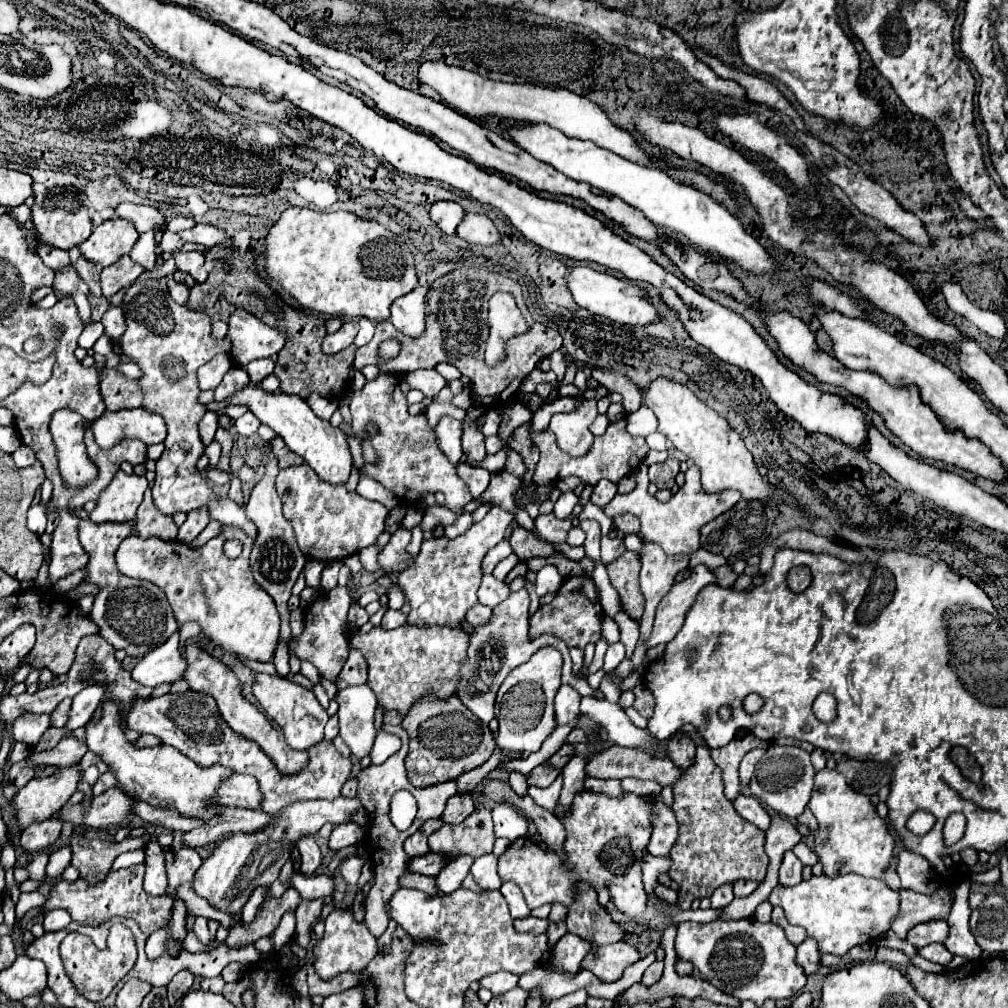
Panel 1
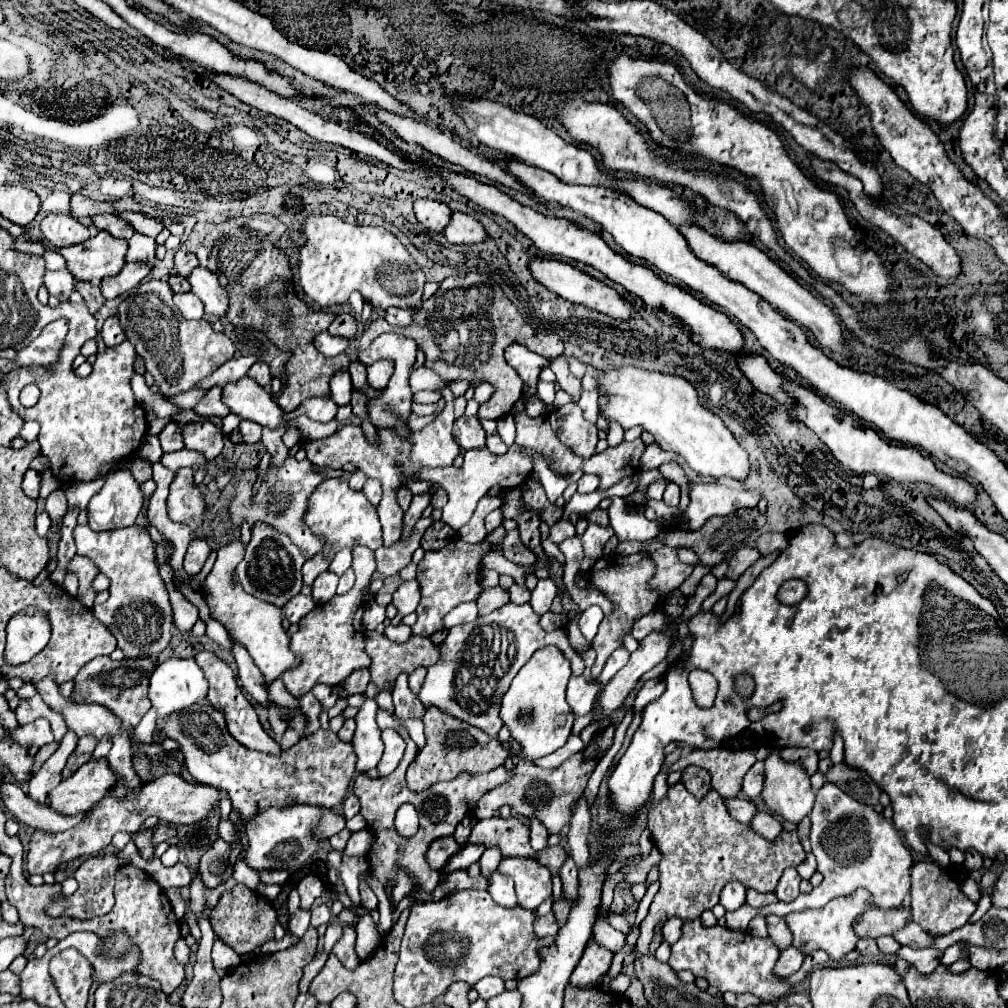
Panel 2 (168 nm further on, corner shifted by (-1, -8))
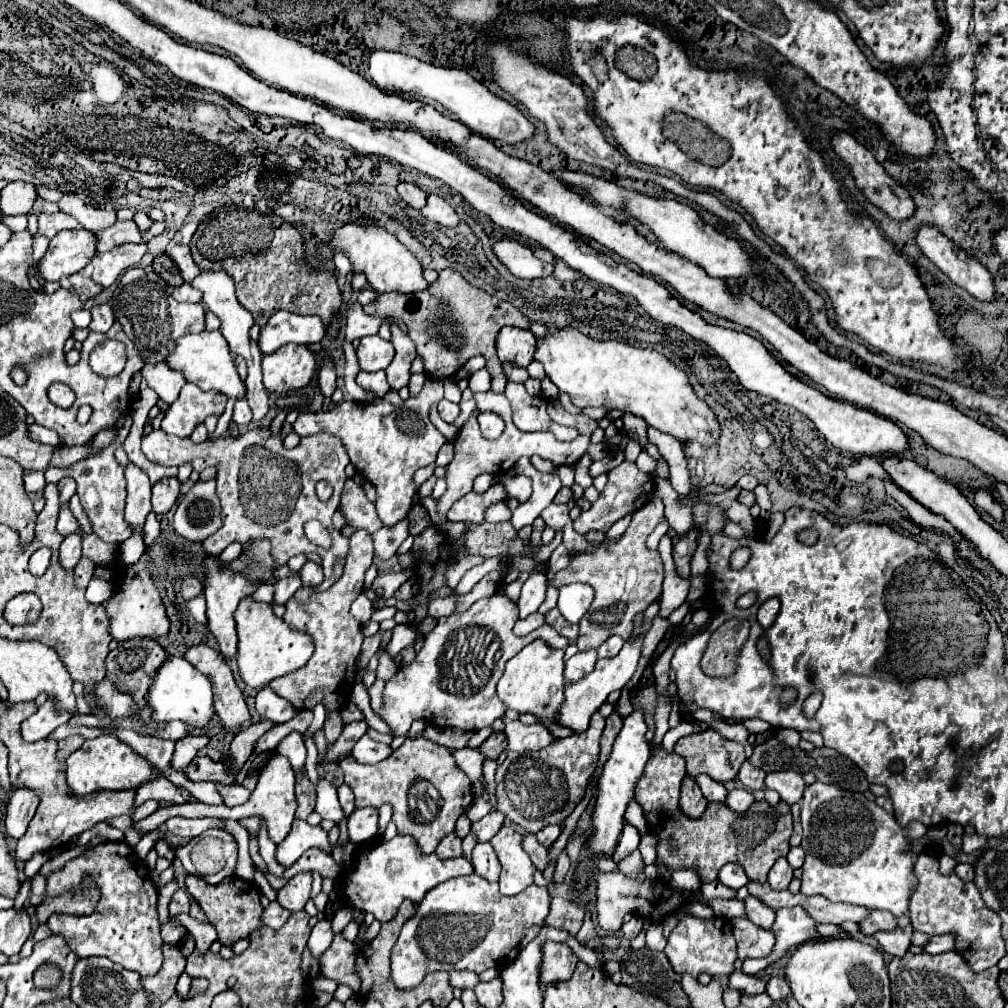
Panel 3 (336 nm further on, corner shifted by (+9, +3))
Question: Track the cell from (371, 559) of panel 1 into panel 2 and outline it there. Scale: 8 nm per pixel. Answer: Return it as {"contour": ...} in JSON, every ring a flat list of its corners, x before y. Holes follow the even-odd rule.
{"contour":[[420,518,412,530,412,536,408,542,396,542,394,546,386,548,386,546,380,546,374,556,376,556,376,574,378,576,396,576,404,566,410,564,412,560,412,554,414,550,420,548,420,538,424,534,424,530,432,524,434,520,432,518]]}

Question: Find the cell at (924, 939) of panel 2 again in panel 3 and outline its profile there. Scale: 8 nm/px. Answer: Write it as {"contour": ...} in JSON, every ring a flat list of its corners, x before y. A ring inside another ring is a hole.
{"contour":[[870,911,870,915,858,923,860,933,864,935,874,935,876,931,892,931,896,925,896,917,888,911]]}

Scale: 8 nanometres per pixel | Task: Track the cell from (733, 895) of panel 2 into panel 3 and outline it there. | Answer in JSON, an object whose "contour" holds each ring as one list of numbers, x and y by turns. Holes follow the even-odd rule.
{"contour":[[726,863,726,865,720,869,718,879,720,879,724,885,732,887,732,889,740,889,740,887,744,887,744,885,750,881,750,879,746,877,744,867,742,867,740,863]]}

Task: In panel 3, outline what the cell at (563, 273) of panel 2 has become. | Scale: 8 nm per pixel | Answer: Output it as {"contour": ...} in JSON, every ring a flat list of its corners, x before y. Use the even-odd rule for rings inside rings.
{"contour":[[512,239,496,241,492,245,492,251,498,257,498,261,502,261,508,267,508,271,520,279,548,277,554,271,552,263,538,259,526,245,512,241]]}

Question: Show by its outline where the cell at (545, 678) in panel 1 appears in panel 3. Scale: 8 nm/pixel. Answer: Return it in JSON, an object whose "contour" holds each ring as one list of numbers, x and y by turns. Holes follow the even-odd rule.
{"contour":[[532,641,506,663,506,671,498,681,498,697,518,713,532,713,554,719,564,699,564,651,550,649,544,641]]}

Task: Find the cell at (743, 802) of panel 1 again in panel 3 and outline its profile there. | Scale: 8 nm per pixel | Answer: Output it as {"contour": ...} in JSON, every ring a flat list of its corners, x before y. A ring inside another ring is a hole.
{"contour":[[698,775,698,777,694,777,694,781,702,789,702,795,704,795,706,801,724,801,726,799,724,785,714,781,714,779,710,779,708,775]]}

